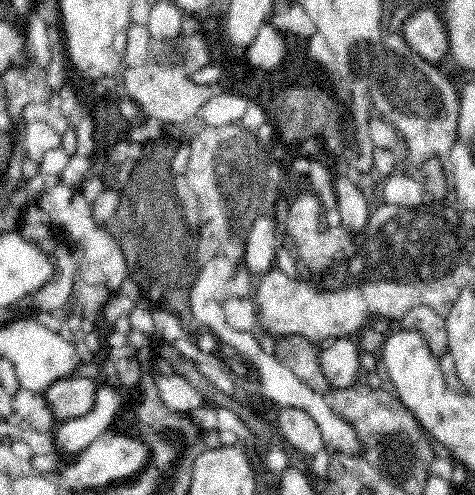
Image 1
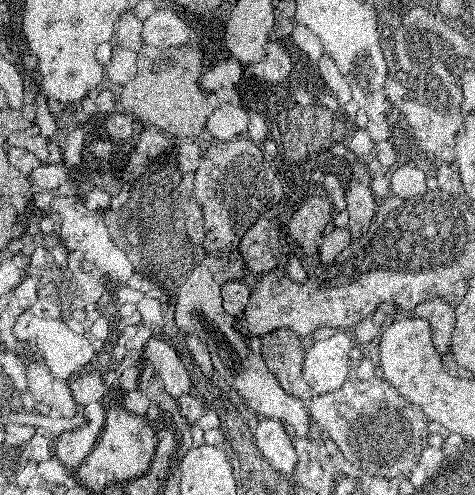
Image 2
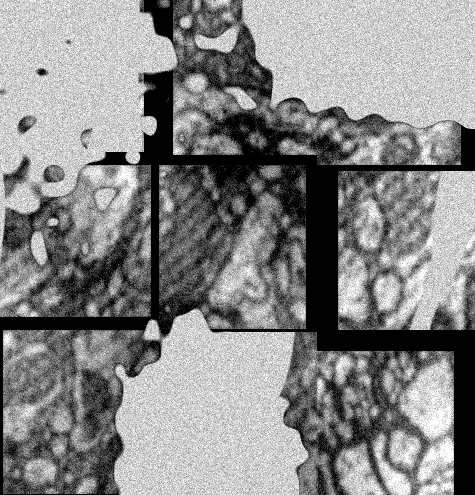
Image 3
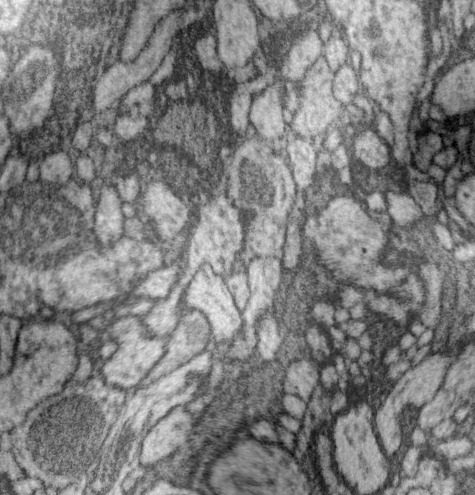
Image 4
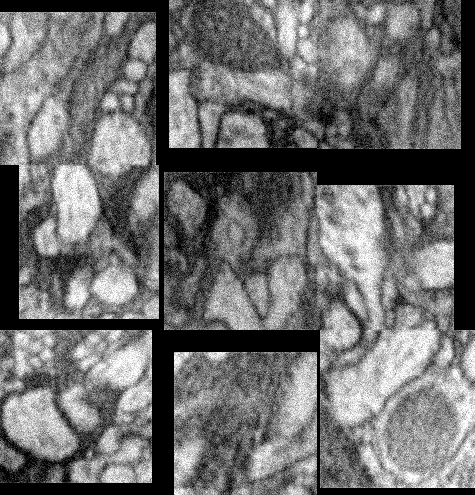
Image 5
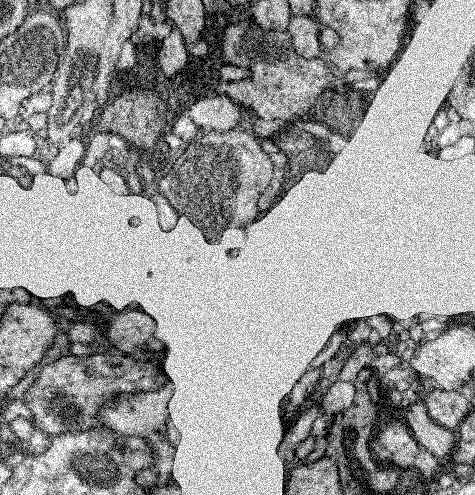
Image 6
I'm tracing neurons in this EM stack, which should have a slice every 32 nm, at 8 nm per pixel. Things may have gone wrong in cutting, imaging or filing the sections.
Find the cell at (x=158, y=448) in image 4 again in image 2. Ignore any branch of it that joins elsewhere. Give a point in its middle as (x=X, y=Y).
(x=271, y=440)

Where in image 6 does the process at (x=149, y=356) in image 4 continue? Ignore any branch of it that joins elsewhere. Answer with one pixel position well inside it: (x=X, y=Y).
(x=139, y=336)

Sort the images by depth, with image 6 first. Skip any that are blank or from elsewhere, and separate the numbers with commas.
6, 1, 3, 2, 5, 4

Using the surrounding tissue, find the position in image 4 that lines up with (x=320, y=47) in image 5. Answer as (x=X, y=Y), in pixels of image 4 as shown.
(x=322, y=222)

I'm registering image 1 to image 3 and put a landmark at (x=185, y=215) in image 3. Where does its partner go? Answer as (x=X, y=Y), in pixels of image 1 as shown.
(x=163, y=180)

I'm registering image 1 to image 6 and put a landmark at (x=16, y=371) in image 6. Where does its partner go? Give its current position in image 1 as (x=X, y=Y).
(x=430, y=418)

